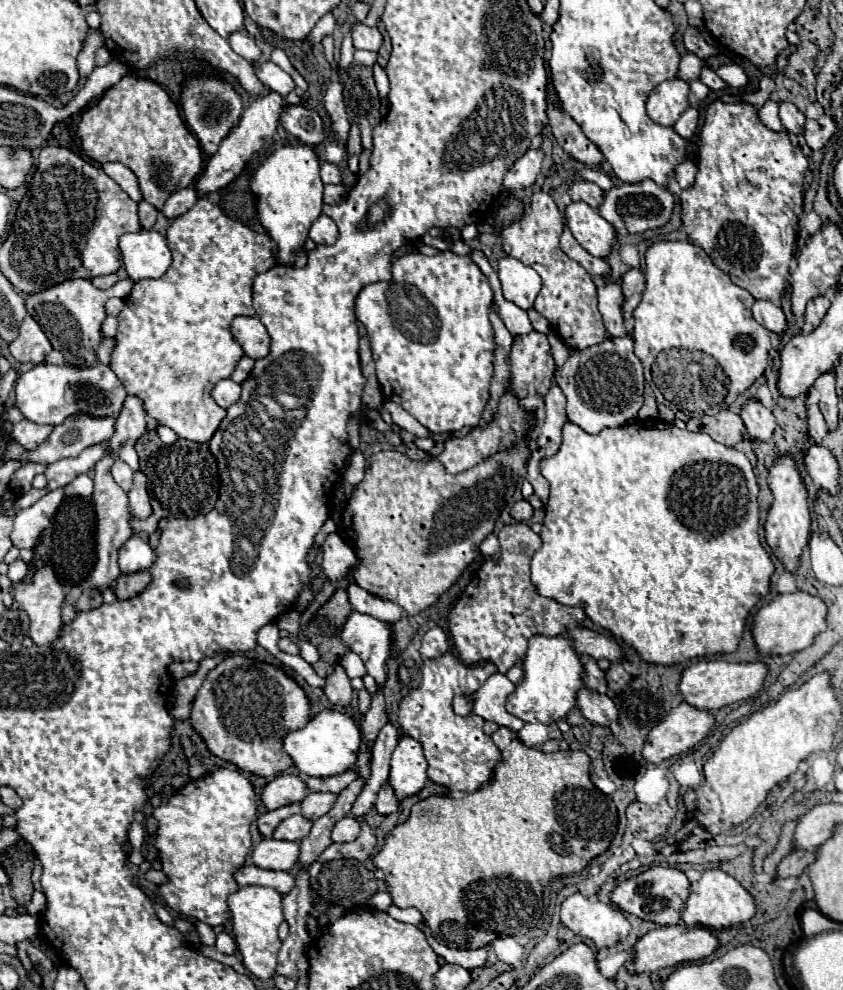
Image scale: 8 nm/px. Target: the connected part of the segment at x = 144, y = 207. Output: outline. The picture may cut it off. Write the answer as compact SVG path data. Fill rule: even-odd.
M140 200L138 202L138 216L140 216L140 224L150 230L154 226L154 222L156 222L158 210L152 204L148 204L146 200Z

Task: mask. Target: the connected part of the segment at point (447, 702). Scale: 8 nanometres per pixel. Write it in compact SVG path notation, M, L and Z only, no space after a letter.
M446 652L440 658L424 660L422 666L422 682L416 690L402 700L398 710L398 722L404 734L416 738L428 762L428 778L448 790L464 790L474 792L478 786L490 780L496 762L500 760L500 752L494 746L492 738L482 732L484 720L478 716L456 716L452 712L454 694L470 694L476 692L492 674L498 672L496 664L480 662L480 664L464 664L456 654Z

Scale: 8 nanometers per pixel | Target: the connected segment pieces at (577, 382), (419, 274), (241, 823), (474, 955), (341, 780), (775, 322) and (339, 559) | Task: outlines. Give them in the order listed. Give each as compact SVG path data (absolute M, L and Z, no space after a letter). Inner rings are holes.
M626 334L622 338L606 338L602 344L596 344L596 346L584 348L584 350L576 350L566 360L562 370L554 372L556 382L568 400L568 406L566 406L568 420L578 424L588 434L598 434L602 428L610 428L610 426L622 426L638 416L638 410L642 406L644 376L642 376L642 364L636 358L632 348L634 348L634 340L630 334Z
M450 250L440 252L438 256L426 256L422 252L412 252L406 254L402 258L398 258L392 264L392 280L390 282L376 282L376 284L368 284L360 290L358 298L356 298L356 318L366 326L368 330L368 338L372 344L372 354L374 354L374 362L376 362L376 376L378 382L382 386L382 394L386 400L400 404L408 414L412 414L422 426L426 426L430 432L434 434L448 434L452 430L460 430L464 426L474 428L480 422L480 416L486 408L486 402L490 398L490 380L494 376L494 332L492 332L492 324L488 320L488 310L490 304L494 300L492 288L488 284L488 278L480 272L480 268L470 260L470 256L458 256Z
M220 768L206 778L188 782L164 806L154 808L158 820L156 848L168 876L168 884L158 886L158 896L172 910L212 928L232 918L226 898L238 890L232 872L244 864L250 852L250 822L256 816L256 806L254 786L242 772Z
M424 926L424 932L426 932L428 942L430 942L430 946L434 948L434 952L436 952L438 956L442 956L448 964L458 964L458 966L462 966L462 968L466 968L466 970L474 970L474 968L484 966L484 962L486 962L486 948L478 948L478 950L452 950L452 948L448 948L448 946L438 944L438 942L432 938L428 926Z
M354 768L338 774L338 776L328 776L328 778L304 778L308 788L312 792L334 792L334 794L340 794L352 780L356 780L358 774Z
M756 300L752 306L752 314L758 324L762 324L764 328L768 328L776 334L782 334L786 330L786 316L776 302Z
M328 534L322 544L322 572L328 576L328 580L340 580L356 564L358 558L352 546L348 546L340 534Z

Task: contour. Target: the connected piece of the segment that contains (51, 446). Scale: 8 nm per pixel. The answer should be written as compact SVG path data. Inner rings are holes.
M72 416L70 420L66 420L66 424L56 426L54 432L42 442L38 444L34 450L26 450L24 446L20 446L16 440L10 440L8 446L4 448L2 460L20 460L20 462L38 462L38 464L52 464L58 462L62 458L72 458L78 456L84 448L94 446L94 444L102 444L108 442L110 436L114 434L114 420L106 418L106 420L94 420L90 416Z

